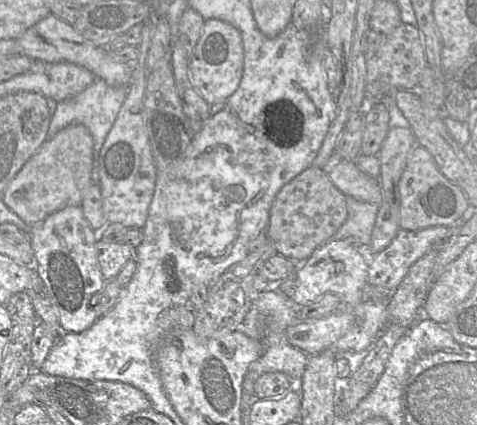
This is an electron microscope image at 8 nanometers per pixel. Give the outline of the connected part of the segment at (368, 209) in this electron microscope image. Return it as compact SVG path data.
M345 196L345 199L347 218L338 230L324 243L338 241L347 236L354 236L362 244L369 246L379 204L359 201L351 196Z

